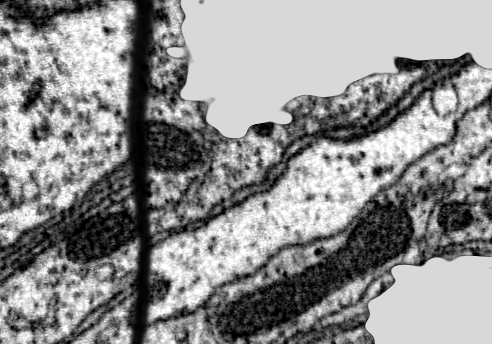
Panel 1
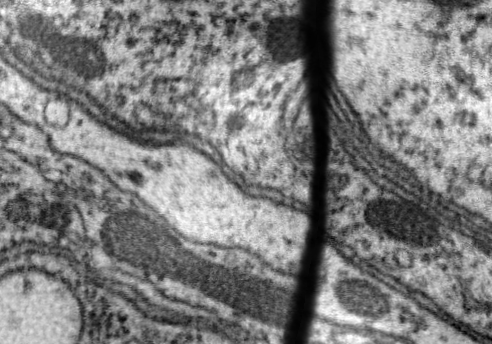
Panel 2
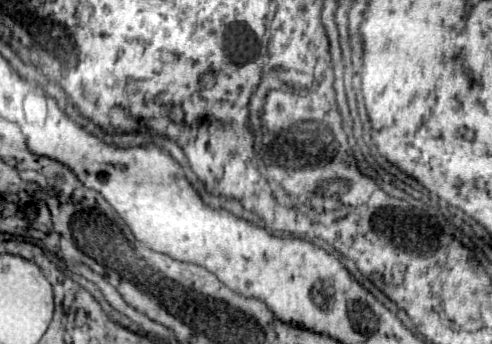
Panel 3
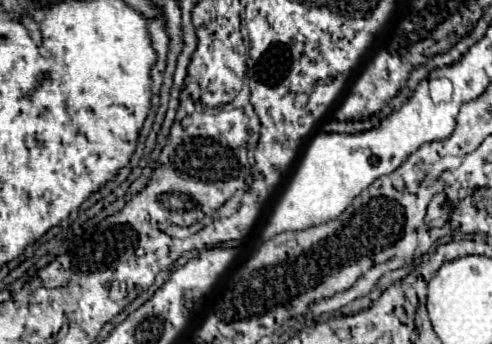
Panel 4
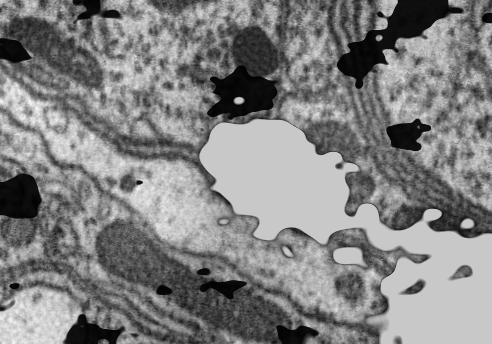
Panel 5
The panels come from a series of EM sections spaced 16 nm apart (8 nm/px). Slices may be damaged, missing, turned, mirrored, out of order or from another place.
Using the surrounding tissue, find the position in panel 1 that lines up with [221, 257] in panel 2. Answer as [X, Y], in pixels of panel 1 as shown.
[308, 257]

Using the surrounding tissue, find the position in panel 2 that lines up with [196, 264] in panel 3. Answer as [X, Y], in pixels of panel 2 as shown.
[240, 248]

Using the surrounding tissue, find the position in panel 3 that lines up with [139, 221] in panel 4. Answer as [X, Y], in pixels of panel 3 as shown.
[367, 205]

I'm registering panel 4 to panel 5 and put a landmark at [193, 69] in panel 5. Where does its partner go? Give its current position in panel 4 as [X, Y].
[333, 74]

